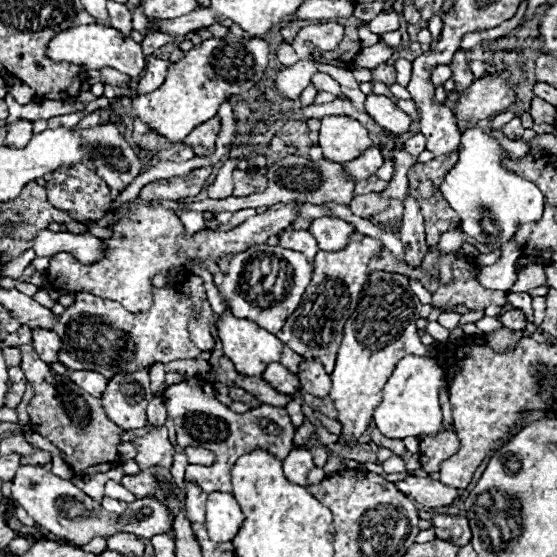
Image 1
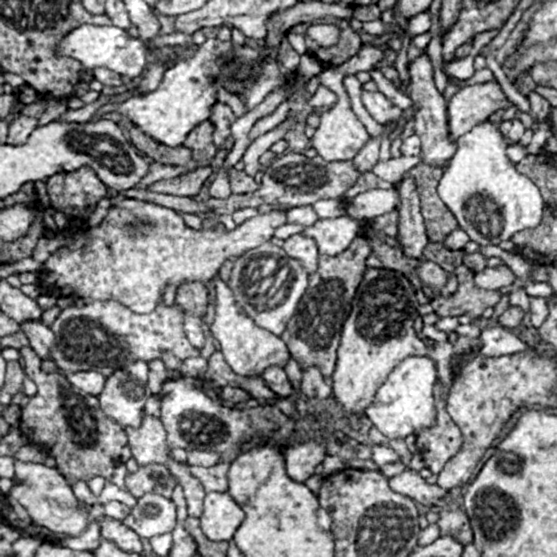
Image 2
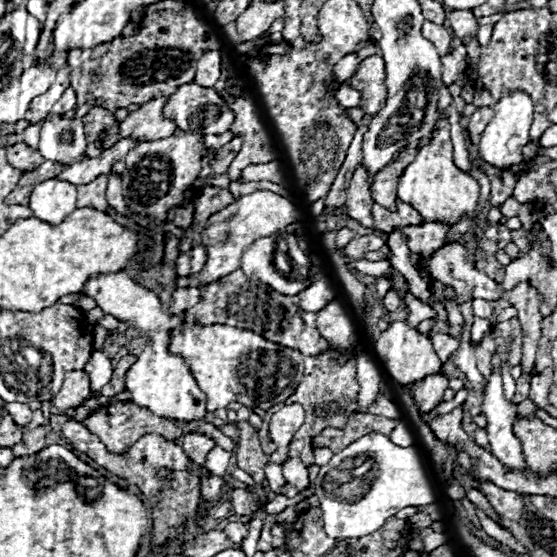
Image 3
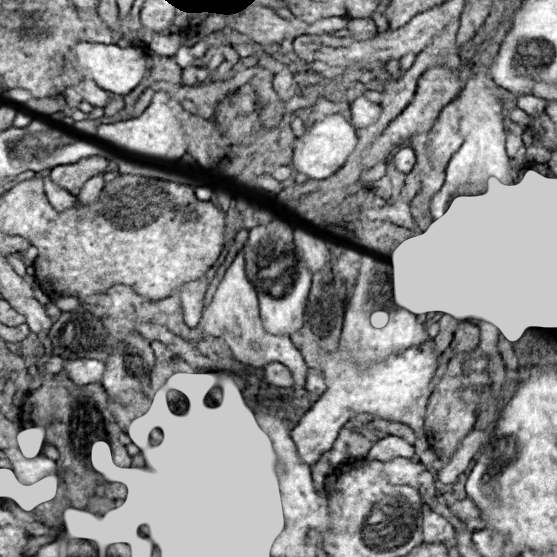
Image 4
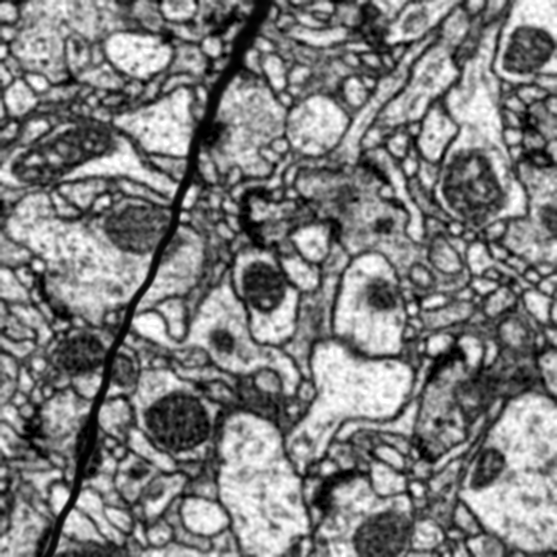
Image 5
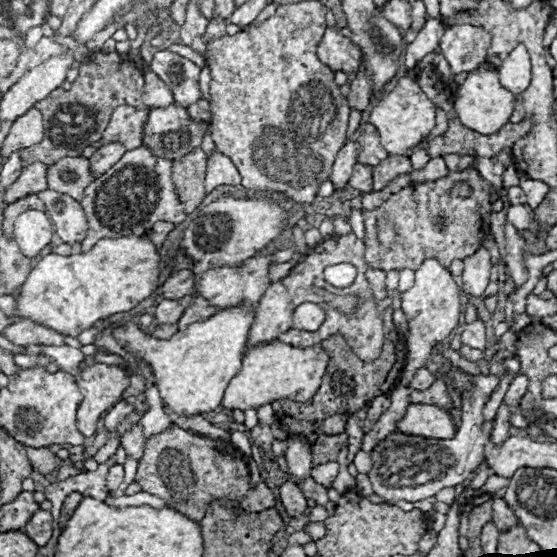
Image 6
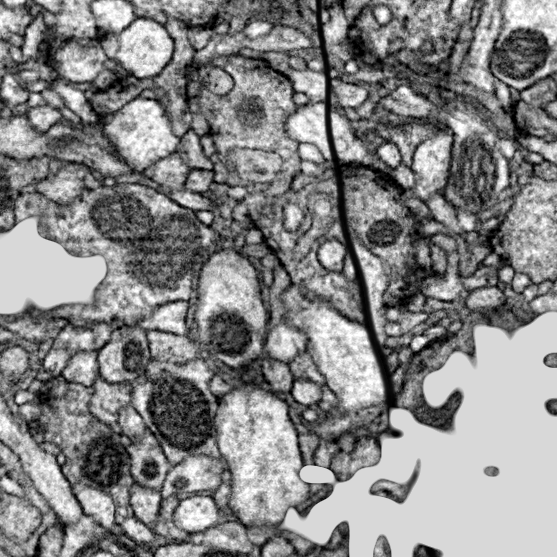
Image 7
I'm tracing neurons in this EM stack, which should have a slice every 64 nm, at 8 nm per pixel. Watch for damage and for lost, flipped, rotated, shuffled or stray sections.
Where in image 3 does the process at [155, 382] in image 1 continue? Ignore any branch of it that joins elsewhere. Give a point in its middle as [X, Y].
[214, 142]

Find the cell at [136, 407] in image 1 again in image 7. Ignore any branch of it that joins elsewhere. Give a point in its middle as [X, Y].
[124, 358]

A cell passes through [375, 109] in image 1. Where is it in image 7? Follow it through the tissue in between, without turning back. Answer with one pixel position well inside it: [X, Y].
[351, 96]

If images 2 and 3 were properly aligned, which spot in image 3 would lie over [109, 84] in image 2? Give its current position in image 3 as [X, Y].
[471, 126]

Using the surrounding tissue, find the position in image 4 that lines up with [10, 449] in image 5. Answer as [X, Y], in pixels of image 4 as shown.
[2, 439]

